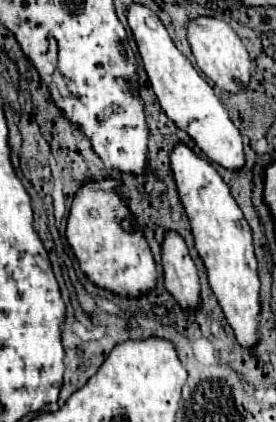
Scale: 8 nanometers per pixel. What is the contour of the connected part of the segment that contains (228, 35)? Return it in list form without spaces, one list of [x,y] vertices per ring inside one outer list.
[[[198,17],[188,23],[188,41],[194,53],[194,59],[202,73],[212,79],[220,89],[228,93],[242,93],[250,85],[250,57],[240,41],[240,37],[232,31],[232,27],[214,17]]]

